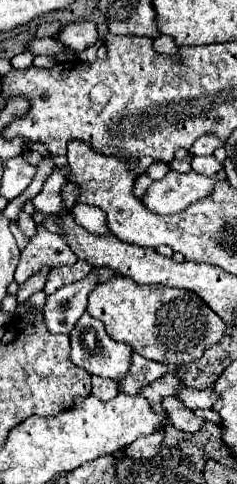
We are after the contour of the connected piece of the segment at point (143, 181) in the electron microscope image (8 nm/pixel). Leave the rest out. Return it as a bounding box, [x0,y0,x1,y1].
[133,173,153,197]

